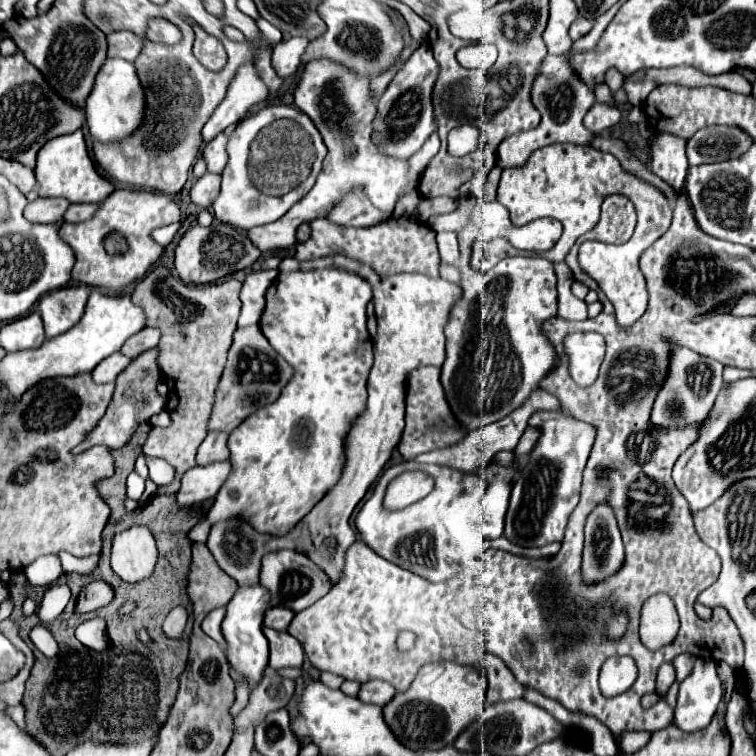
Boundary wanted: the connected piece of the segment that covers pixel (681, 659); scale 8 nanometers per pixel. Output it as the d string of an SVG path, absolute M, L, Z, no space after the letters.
M680 654L672 660L674 668L676 668L676 682L682 682L682 678L686 678L691 673L695 661L696 656L692 656L692 654Z

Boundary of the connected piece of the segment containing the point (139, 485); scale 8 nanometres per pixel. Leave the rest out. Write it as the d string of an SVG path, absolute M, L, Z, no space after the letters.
M130 472L126 486L128 486L128 492L126 492L128 498L138 500L142 496L142 492L144 492L144 478L138 472Z

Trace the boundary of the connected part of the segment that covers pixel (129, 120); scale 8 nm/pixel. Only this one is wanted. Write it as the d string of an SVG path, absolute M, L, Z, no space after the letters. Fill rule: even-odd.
M108 58L96 76L96 86L88 96L84 112L90 134L96 142L120 142L122 138L130 138L146 120L144 88L140 86L140 78L136 74L134 64Z

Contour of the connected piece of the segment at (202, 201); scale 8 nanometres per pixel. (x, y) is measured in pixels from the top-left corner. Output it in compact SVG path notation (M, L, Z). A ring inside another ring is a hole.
M206 172L202 178L196 180L196 184L190 190L190 200L198 206L198 208L210 208L214 198L220 192L220 176Z

